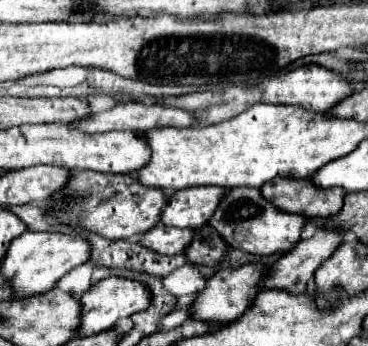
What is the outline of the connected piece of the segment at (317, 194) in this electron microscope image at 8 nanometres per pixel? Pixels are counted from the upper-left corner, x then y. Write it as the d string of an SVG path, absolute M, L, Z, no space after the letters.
M284 177L268 181L260 189L272 205L288 213L304 213L304 217L332 217L344 207L344 189L320 189L310 179Z

